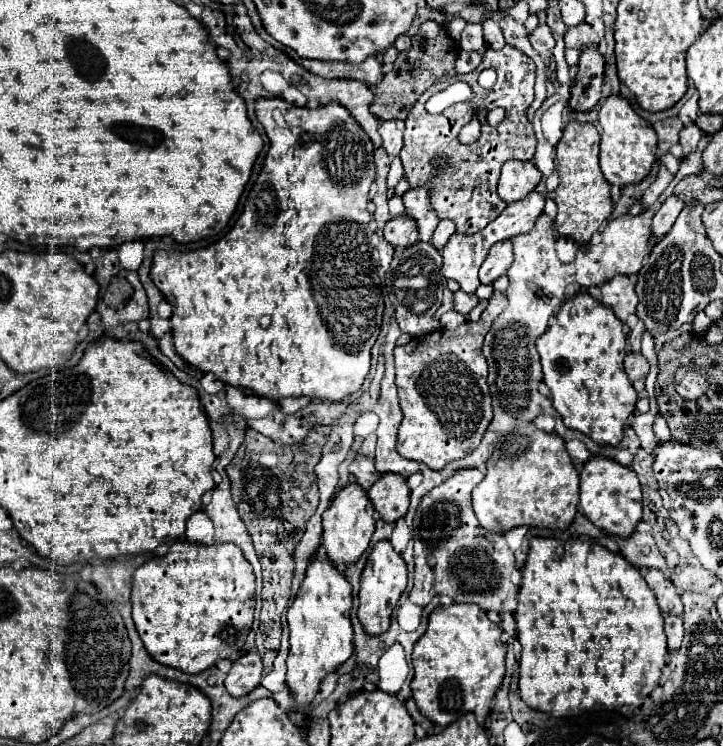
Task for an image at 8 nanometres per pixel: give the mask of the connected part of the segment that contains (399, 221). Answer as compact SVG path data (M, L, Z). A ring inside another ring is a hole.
M401 214L389 220L383 228L383 234L385 234L385 240L395 248L407 248L419 240L417 224L407 214Z

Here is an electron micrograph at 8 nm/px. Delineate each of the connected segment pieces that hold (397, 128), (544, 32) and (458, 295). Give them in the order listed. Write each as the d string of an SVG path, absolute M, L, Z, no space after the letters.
M389 120L389 122L379 124L379 134L383 138L383 148L387 150L387 154L391 158L399 156L399 152L401 152L403 130L405 130L405 124L401 120Z
M539 24L537 30L529 34L529 40L531 40L533 48L535 48L537 52L541 52L541 54L549 54L551 48L555 46L555 40L553 40L551 30L547 28L547 24Z
M457 290L457 292L453 292L453 308L457 310L457 312L461 312L461 314L467 314L469 310L473 310L475 306L477 306L477 296L473 296L473 294L467 294L467 292L463 292L463 290Z

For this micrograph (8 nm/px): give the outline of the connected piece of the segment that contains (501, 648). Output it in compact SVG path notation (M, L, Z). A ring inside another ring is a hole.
M451 604L433 610L425 634L413 646L415 676L411 690L423 716L439 726L447 726L461 714L473 712L477 722L483 724L505 676L507 644L503 644L501 634L503 630L479 606Z

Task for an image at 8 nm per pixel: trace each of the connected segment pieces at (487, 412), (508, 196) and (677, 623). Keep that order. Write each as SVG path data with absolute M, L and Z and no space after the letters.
M495 292L489 298L487 308L483 310L477 322L463 322L453 332L441 328L439 340L431 340L431 334L425 334L421 338L413 338L403 346L395 346L397 390L399 390L399 404L403 410L403 422L397 434L397 452L401 456L423 462L433 470L441 470L445 464L459 460L477 448L493 418L491 394L487 386L487 360L481 354L481 344L493 320L505 310L505 306L507 306L505 294Z
M509 160L501 168L501 178L497 186L499 198L511 204L525 198L541 180L541 172L535 168L533 162Z
M665 614L665 636L667 636L669 648L677 650L681 646L681 640L683 640L683 622L681 622L681 616Z

